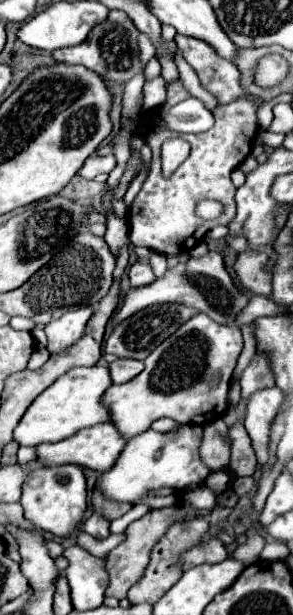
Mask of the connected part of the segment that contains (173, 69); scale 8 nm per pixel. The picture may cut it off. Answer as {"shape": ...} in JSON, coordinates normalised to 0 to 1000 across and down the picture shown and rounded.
{"shape":[[[556,91],[556,98],[543,98],[543,101],[549,101],[549,124],[556,124],[563,130],[597,130],[597,127],[611,127],[604,107],[597,107],[597,101],[590,101],[584,94]]]}

